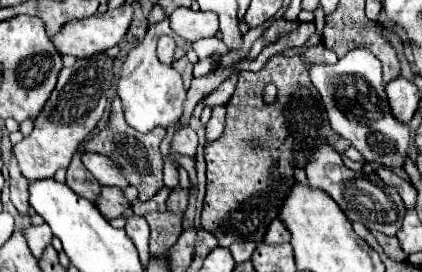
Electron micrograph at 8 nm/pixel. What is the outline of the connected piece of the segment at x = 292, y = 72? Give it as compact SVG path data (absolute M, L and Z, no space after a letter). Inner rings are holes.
M323 45L305 51L301 57L287 57L283 53L273 55L267 65L259 73L243 71L237 75L237 85L227 101L227 123L225 133L205 143L206 161L206 195L201 215L201 227L215 233L221 247L229 247L233 241L263 241L267 233L267 225L279 215L281 205L291 193L295 179L295 169L305 169L311 151L319 147L319 143L329 143L339 153L349 149L349 141L331 131L325 107L317 93L313 93L313 83L309 79L309 67L319 63L335 63L337 55ZM265 85L277 87L277 97L273 103L265 103L263 89Z

